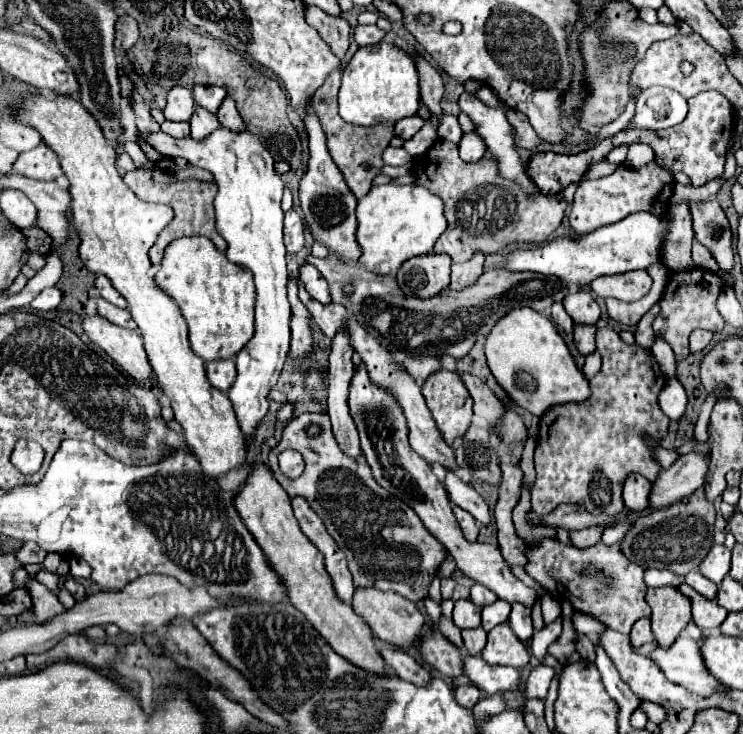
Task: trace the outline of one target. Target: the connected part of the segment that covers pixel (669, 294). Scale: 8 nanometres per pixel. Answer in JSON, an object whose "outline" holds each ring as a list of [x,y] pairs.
{"outline":[[[692,268],[692,270],[670,274],[670,282],[660,300],[662,310],[654,320],[654,332],[656,332],[656,336],[664,338],[672,346],[672,350],[676,354],[676,362],[688,358],[688,354],[690,354],[688,336],[692,330],[704,328],[704,330],[720,332],[724,328],[724,320],[722,320],[720,312],[716,310],[716,298],[720,294],[720,290],[722,290],[722,280],[714,272],[708,272],[702,268]]]}

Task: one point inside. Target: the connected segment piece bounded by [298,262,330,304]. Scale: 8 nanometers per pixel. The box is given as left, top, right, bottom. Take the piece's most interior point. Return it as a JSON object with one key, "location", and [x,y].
{"location":[313,281]}

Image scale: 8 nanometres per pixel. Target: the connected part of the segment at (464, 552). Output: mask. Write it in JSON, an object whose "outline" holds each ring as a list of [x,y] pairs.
{"outline":[[[364,364],[354,372],[354,378],[350,382],[348,404],[350,404],[350,414],[358,426],[362,450],[374,472],[376,482],[382,488],[386,488],[388,492],[392,492],[396,498],[400,498],[402,502],[408,502],[408,506],[412,506],[412,510],[420,516],[424,526],[444,544],[444,548],[454,556],[456,566],[468,578],[490,588],[492,592],[498,594],[498,598],[502,598],[506,602],[522,602],[524,606],[532,606],[532,602],[538,598],[538,594],[532,588],[524,586],[512,574],[512,570],[504,562],[500,550],[492,544],[468,542],[462,536],[462,530],[452,514],[452,502],[450,502],[444,486],[434,476],[428,462],[424,458],[420,458],[408,444],[408,426],[406,426],[406,418],[404,418],[400,406],[396,404],[396,400],[390,394],[386,394],[384,390],[380,390],[378,386],[374,386],[370,382]]]}

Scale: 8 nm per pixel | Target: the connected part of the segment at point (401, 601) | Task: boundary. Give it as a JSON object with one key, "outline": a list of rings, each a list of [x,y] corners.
{"outline":[[[356,586],[356,594],[352,596],[352,608],[356,610],[356,614],[360,614],[360,618],[364,618],[364,622],[368,622],[368,626],[372,626],[372,632],[376,632],[378,638],[382,638],[392,646],[398,646],[398,648],[416,646],[422,634],[422,626],[424,626],[422,612],[416,608],[414,602],[406,600],[400,594]]]}

